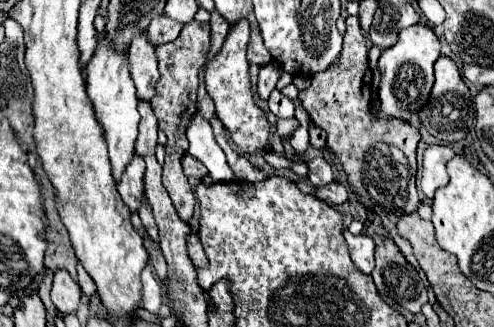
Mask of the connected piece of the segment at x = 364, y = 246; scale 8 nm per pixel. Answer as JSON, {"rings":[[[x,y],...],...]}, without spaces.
{"rings":[[[343,230],[343,236],[347,240],[351,260],[357,266],[357,270],[361,270],[363,274],[371,274],[371,270],[375,266],[375,260],[373,260],[375,244],[373,244],[373,240],[369,236],[365,236],[365,234],[353,236],[349,230]]]}

